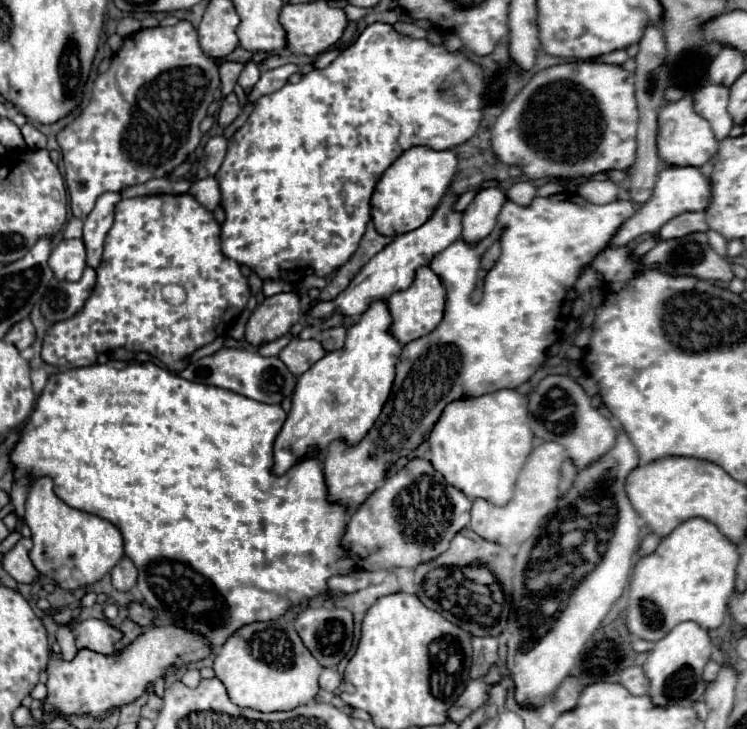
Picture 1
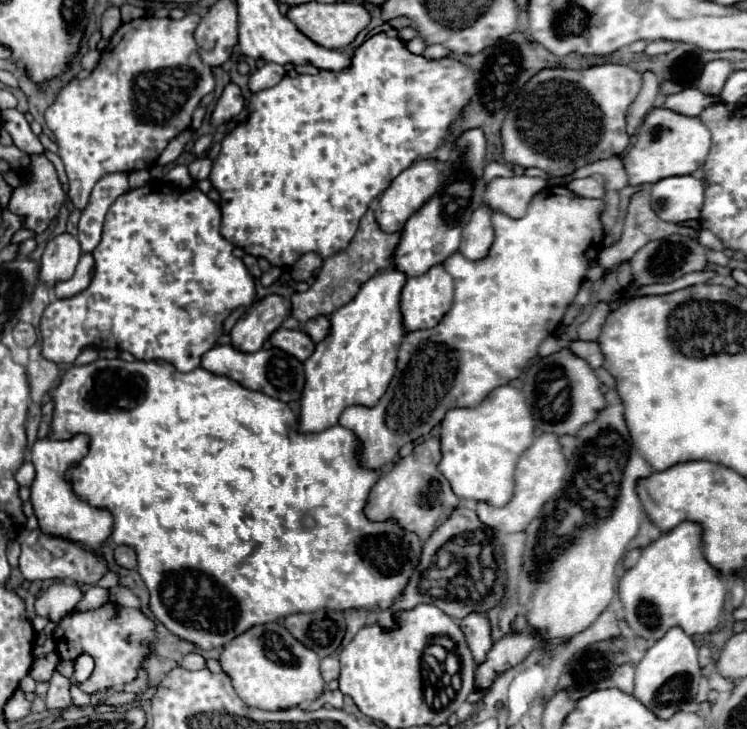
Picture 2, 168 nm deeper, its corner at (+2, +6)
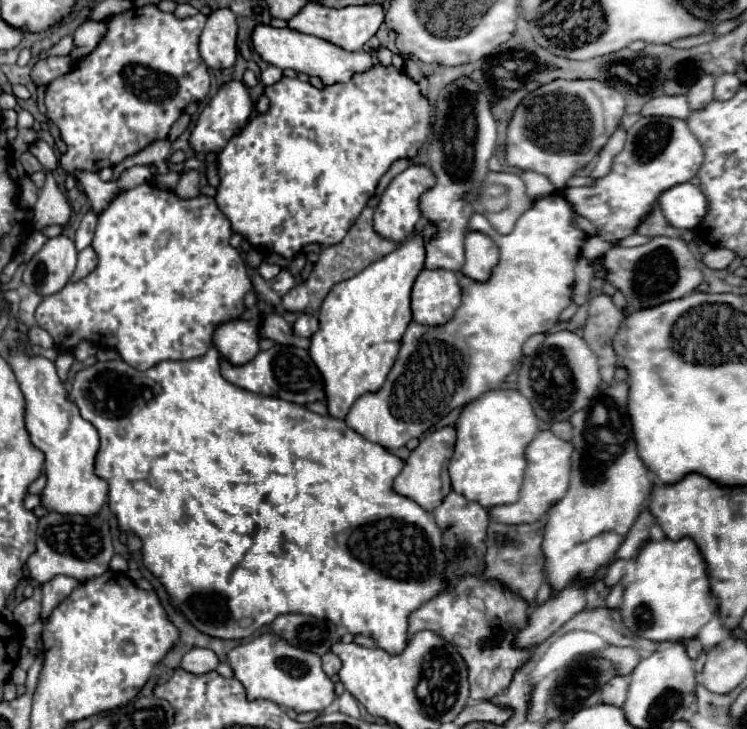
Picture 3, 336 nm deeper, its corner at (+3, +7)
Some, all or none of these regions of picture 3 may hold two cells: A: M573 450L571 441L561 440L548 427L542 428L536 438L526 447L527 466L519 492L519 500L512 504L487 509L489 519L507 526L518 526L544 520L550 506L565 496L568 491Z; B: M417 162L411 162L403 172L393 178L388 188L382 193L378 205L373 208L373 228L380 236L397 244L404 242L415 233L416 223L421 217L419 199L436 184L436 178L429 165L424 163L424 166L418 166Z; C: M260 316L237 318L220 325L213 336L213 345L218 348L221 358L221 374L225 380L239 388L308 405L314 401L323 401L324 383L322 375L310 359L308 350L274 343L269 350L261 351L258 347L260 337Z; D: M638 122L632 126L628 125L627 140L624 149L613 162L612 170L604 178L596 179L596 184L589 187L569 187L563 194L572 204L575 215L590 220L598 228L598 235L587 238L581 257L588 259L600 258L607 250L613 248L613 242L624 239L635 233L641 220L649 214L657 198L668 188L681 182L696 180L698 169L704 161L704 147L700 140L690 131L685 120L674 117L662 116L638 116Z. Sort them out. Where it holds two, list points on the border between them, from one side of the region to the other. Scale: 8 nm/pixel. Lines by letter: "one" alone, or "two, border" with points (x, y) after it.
A: one
B: one
C: two, border (261, 351), (248, 361), (240, 364), (234, 364), (225, 357), (221, 357)
D: one

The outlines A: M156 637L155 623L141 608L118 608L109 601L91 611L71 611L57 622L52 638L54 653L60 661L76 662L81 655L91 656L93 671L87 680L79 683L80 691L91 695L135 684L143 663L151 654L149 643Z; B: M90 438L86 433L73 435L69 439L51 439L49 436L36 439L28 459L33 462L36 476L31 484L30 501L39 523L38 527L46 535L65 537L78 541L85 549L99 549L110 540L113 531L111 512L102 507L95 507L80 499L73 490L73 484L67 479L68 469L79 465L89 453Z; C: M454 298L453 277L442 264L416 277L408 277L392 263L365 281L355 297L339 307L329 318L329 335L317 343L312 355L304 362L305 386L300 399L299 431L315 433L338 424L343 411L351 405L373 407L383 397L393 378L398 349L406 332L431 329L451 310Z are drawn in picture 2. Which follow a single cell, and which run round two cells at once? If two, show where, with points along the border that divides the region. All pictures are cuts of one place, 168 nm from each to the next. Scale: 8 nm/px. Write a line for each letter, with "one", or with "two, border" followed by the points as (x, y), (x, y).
A: one
B: one
C: two, border (408, 277), (400, 292), (400, 312), (406, 331)

